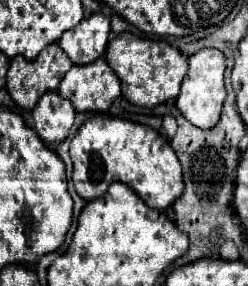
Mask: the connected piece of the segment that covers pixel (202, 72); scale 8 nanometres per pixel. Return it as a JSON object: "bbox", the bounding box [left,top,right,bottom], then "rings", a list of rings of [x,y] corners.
{"bbox":[177,49,225,129],"rings":[[[201,49],[189,57],[189,73],[181,85],[181,93],[177,97],[177,107],[187,121],[191,121],[199,129],[211,129],[221,119],[223,101],[225,101],[225,57],[217,49]]]}

